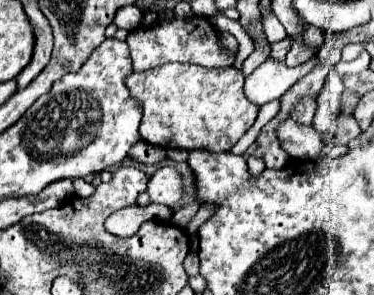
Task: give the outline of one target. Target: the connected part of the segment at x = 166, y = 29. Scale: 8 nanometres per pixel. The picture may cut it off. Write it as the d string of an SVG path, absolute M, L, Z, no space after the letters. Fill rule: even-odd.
M195 16L191 20L171 20L171 22L159 22L153 28L133 30L127 36L127 44L131 48L133 68L135 72L151 70L169 62L187 62L187 64L199 64L207 68L219 68L219 66L231 66L233 58L227 56L223 50L217 30L211 26L211 22L205 16Z

